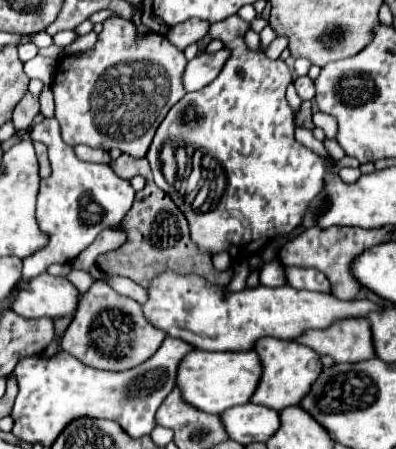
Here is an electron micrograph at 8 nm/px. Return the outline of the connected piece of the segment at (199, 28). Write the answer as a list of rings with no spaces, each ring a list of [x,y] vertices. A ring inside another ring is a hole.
[[[188,19],[184,23],[170,27],[166,37],[172,39],[172,43],[176,43],[178,49],[186,49],[190,43],[198,43],[200,39],[204,39],[208,33],[208,27],[210,27],[210,21]]]

